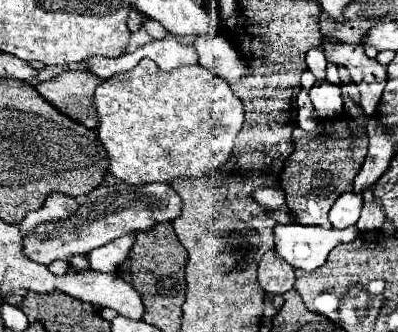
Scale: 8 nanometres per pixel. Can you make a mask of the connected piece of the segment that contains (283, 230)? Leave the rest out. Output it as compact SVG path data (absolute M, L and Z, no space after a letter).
M275 224L275 250L287 260L293 268L315 270L325 264L327 254L357 236L357 228L347 230L323 228L323 226L303 226L303 224Z

